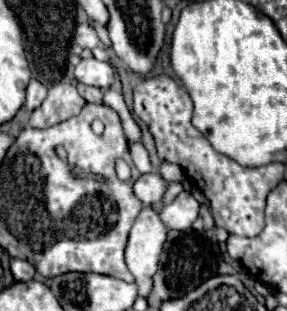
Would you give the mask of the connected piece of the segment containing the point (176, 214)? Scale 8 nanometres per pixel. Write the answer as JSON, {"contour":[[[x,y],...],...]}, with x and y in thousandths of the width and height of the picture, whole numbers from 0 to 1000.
{"contour":[[[627,617],[599,656],[557,675],[557,701],[585,733],[655,740],[683,707],[690,675],[697,675],[697,656],[683,650],[683,637],[662,617]]]}

